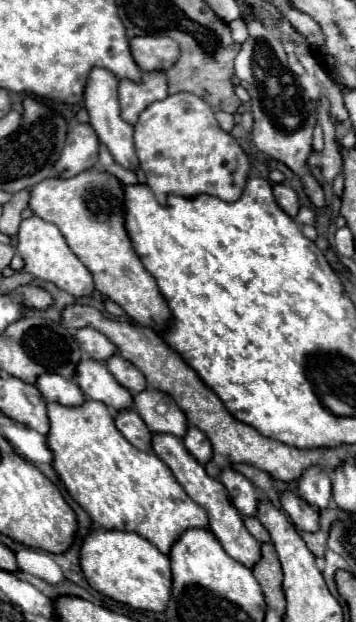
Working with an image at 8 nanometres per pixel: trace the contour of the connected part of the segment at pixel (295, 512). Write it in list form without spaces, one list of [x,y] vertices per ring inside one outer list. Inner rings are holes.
[[[290,490],[280,492],[280,504],[292,518],[294,526],[306,532],[318,530],[318,510],[312,508],[308,502],[304,502],[300,496],[296,496]]]

